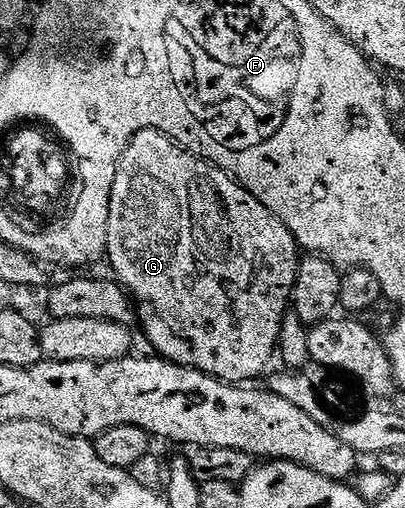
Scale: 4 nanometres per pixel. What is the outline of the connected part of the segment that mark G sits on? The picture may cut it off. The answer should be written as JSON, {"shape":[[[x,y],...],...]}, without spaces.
{"shape":[[[141,131],[136,133],[130,144],[124,149],[116,169],[116,181],[112,185],[111,207],[108,209],[108,241],[106,242],[105,258],[110,259],[110,267],[114,270],[113,278],[137,302],[142,302],[140,307],[140,323],[142,319],[142,331],[146,339],[155,347],[161,358],[167,359],[169,363],[177,363],[178,366],[195,371],[202,371],[211,375],[214,379],[221,379],[223,383],[235,385],[246,385],[249,379],[258,379],[266,371],[270,358],[275,358],[278,351],[278,338],[282,332],[282,320],[288,314],[291,306],[291,295],[294,291],[294,282],[297,280],[298,268],[300,266],[300,244],[294,239],[294,235],[280,222],[263,204],[258,207],[260,201],[254,203],[257,197],[252,192],[242,188],[241,183],[235,178],[222,179],[218,175],[221,167],[210,171],[214,164],[205,158],[199,157],[193,150],[184,148],[174,142],[164,133],[159,131]]]}

